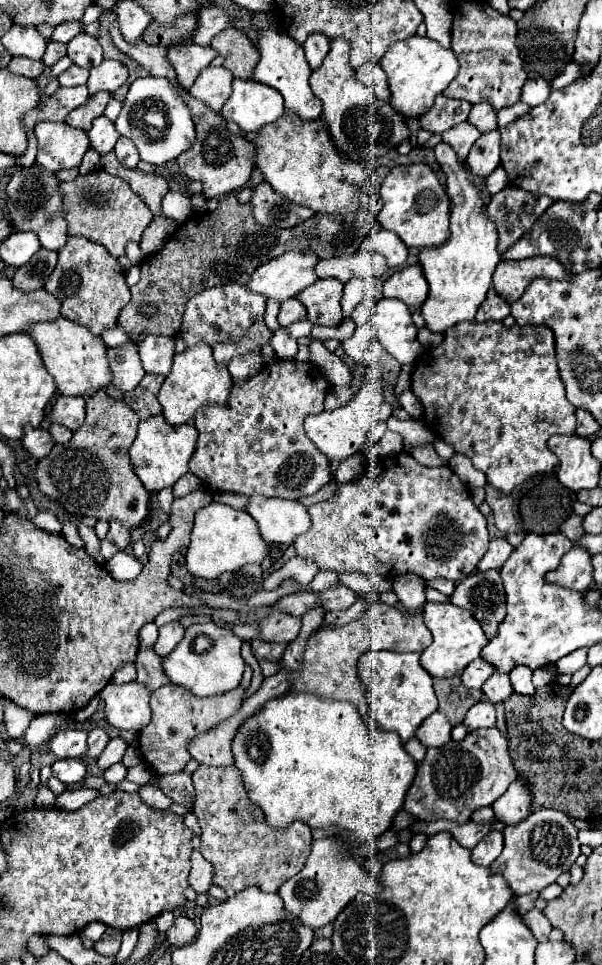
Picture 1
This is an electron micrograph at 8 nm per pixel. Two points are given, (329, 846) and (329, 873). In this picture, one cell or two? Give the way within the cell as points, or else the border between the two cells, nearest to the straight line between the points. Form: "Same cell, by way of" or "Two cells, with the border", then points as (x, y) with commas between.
Same cell, by way of (331, 860)

